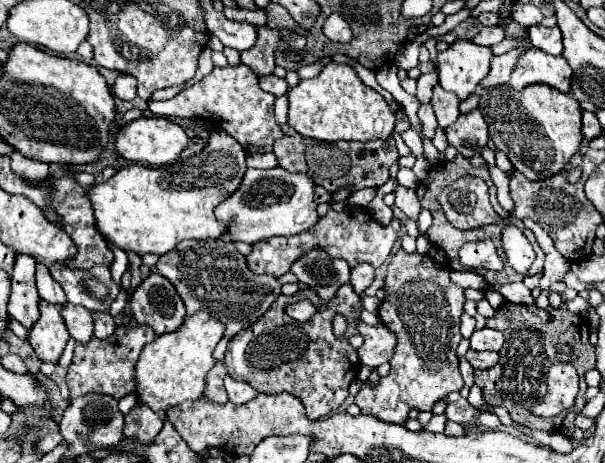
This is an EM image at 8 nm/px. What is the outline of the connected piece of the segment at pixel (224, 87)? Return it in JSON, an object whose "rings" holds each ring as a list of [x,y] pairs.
{"rings":[[[244,64],[238,68],[214,68],[212,74],[204,76],[200,82],[178,92],[176,98],[168,102],[150,102],[152,114],[162,118],[204,118],[234,136],[244,150],[250,153],[269,153],[278,138],[286,136],[274,118],[274,96],[258,86],[258,76]]]}

